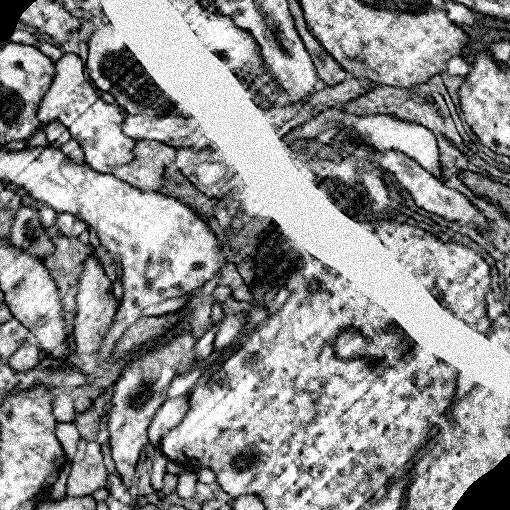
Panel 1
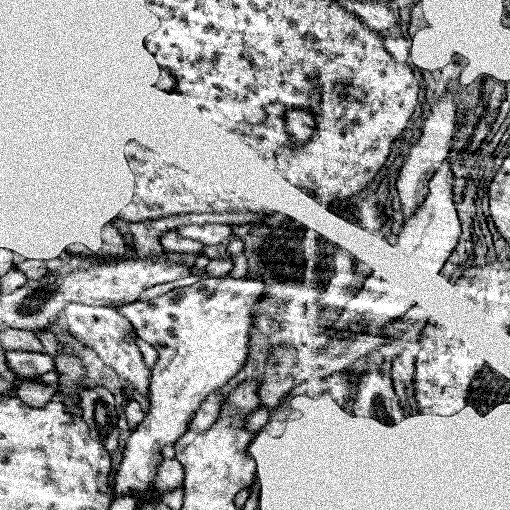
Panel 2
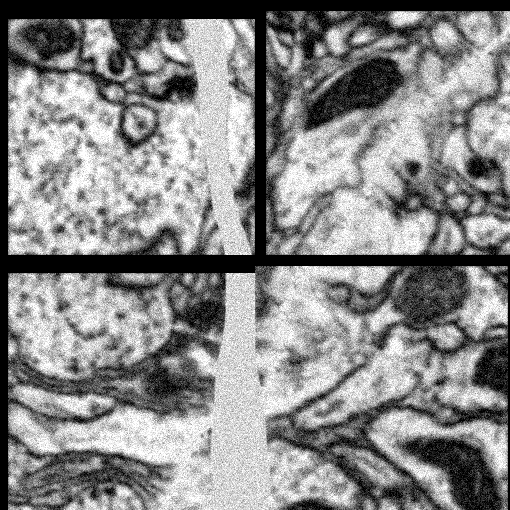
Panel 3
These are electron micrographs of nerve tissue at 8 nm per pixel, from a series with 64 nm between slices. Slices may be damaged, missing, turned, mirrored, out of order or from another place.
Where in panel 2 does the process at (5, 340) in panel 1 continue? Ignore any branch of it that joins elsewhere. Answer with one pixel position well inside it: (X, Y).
(25, 364)

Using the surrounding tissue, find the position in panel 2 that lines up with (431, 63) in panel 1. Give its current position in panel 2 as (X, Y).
(501, 279)

